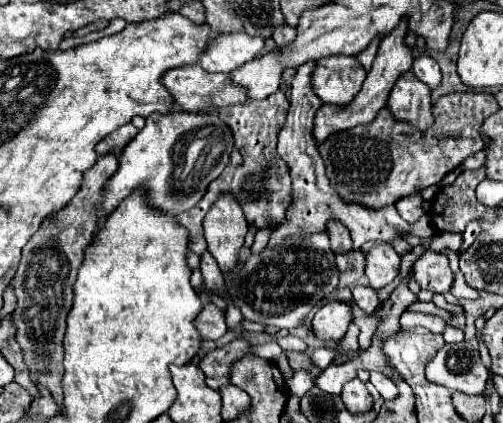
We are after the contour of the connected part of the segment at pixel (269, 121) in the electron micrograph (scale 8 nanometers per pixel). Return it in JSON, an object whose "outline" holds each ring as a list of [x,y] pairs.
{"outline":[[[277,91],[263,101],[247,101],[245,105],[219,109],[219,117],[233,131],[235,147],[241,151],[245,163],[241,167],[227,167],[209,185],[205,197],[197,203],[197,207],[193,207],[193,211],[185,211],[185,215],[177,217],[179,225],[189,231],[187,245],[193,253],[201,255],[207,249],[201,223],[203,223],[203,217],[207,215],[207,211],[211,209],[211,205],[225,191],[229,191],[237,197],[237,201],[243,207],[243,213],[247,217],[247,221],[251,225],[255,225],[257,229],[263,229],[263,227],[273,227],[275,229],[275,225],[281,223],[281,219],[285,217],[285,211],[287,211],[287,205],[289,205],[289,199],[291,199],[289,169],[285,167],[285,161],[277,155],[277,149],[275,149],[277,147],[277,135],[279,135],[281,127],[285,125],[285,111],[289,111],[289,101],[287,101],[283,91]]]}

